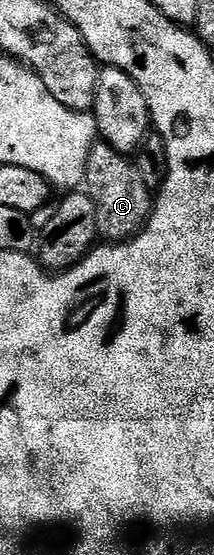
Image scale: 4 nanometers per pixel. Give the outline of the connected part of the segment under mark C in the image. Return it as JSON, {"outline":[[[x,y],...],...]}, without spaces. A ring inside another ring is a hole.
{"outline":[[[104,140],[98,141],[89,153],[83,186],[89,199],[97,205],[97,232],[102,239],[116,244],[144,230],[150,214],[153,213],[155,198],[151,187],[143,184],[143,176],[137,171],[136,161],[132,157],[120,154]]]}

